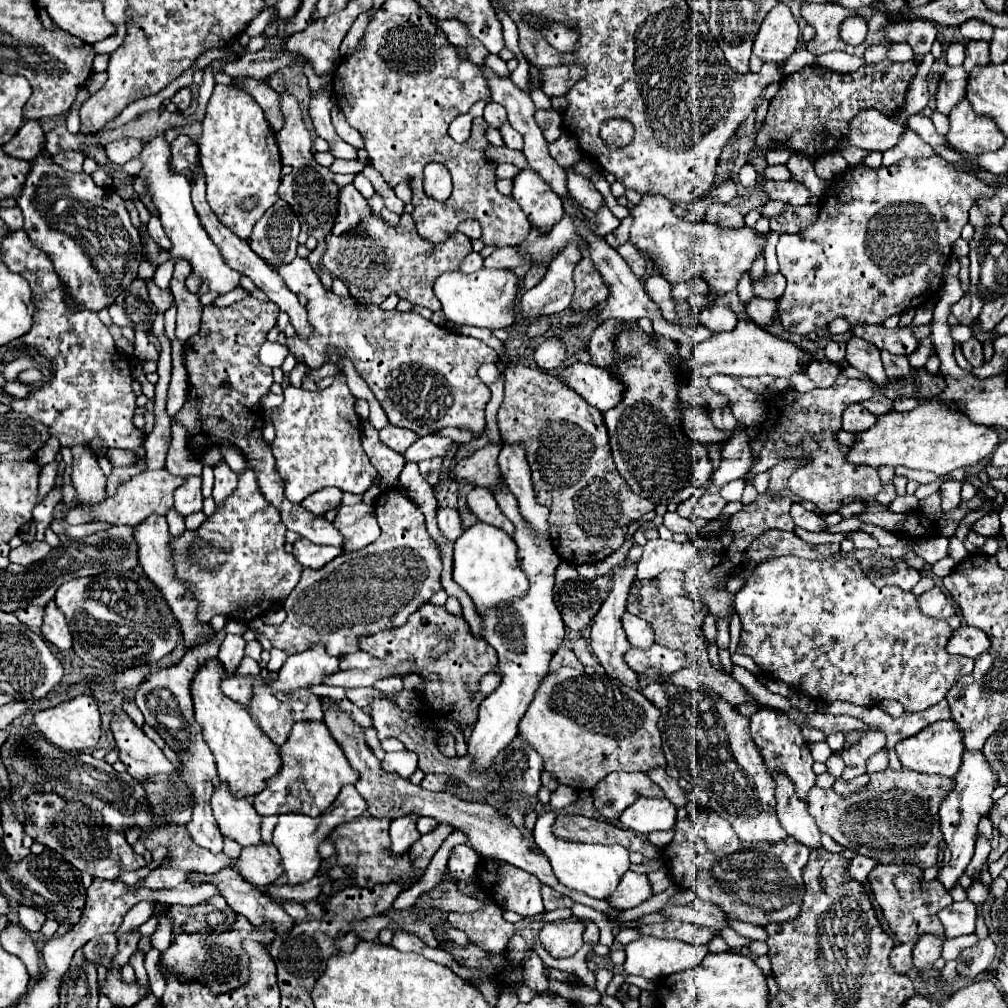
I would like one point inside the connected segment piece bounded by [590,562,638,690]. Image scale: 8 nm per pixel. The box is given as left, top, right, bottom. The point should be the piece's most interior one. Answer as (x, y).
(608, 641)

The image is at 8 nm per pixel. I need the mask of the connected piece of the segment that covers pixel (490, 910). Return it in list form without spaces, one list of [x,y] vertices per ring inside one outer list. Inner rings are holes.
[[[496,904],[484,906],[484,910],[472,914],[450,912],[448,922],[466,932],[468,940],[480,946],[486,954],[502,954],[514,932],[514,926],[502,918],[502,908]]]

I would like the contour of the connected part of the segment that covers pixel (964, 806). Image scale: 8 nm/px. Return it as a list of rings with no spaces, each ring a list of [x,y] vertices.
[[[964,752],[964,762],[960,768],[960,774],[956,774],[956,790],[948,794],[948,802],[940,806],[940,822],[942,822],[942,832],[944,840],[948,844],[948,850],[952,854],[950,862],[940,866],[938,880],[940,884],[952,892],[952,888],[958,886],[958,878],[964,874],[964,868],[968,866],[972,854],[974,854],[974,836],[978,830],[978,820],[982,814],[986,814],[992,808],[992,790],[996,788],[996,776],[988,770],[988,764],[984,762],[982,752]]]

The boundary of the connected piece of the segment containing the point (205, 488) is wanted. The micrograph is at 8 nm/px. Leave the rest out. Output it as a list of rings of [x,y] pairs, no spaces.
[[[204,464],[204,470],[202,470],[202,494],[204,494],[204,496],[210,496],[210,494],[212,494],[212,486],[214,486],[212,468]]]

